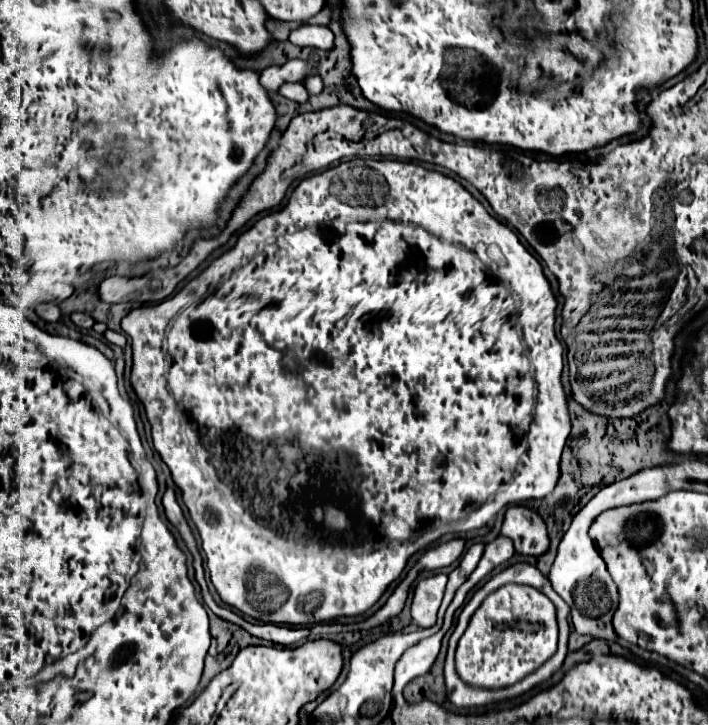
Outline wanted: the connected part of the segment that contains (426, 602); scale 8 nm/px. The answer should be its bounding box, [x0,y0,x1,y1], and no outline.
[411,574,447,628]

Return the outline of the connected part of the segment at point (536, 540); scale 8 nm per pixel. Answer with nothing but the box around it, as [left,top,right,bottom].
[501,506,549,556]

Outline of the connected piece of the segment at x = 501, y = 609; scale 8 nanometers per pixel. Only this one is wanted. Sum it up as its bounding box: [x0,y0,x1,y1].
[455,584,557,688]

